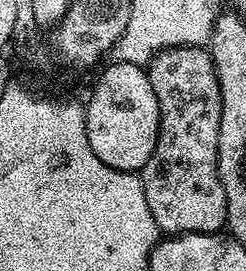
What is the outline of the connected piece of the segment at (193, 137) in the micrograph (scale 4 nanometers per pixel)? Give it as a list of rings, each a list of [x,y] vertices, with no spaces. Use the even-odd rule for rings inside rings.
[[[204,47],[164,48],[148,63],[147,71],[159,106],[158,142],[139,171],[151,218],[155,218],[155,226],[161,234],[220,233],[227,224],[227,194],[223,194],[223,182],[217,173],[221,91],[213,59]]]

